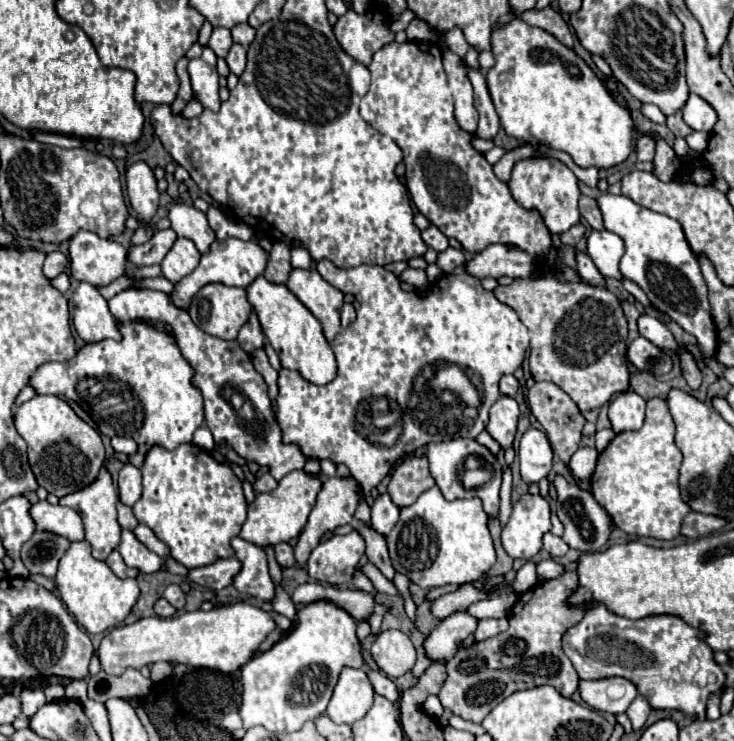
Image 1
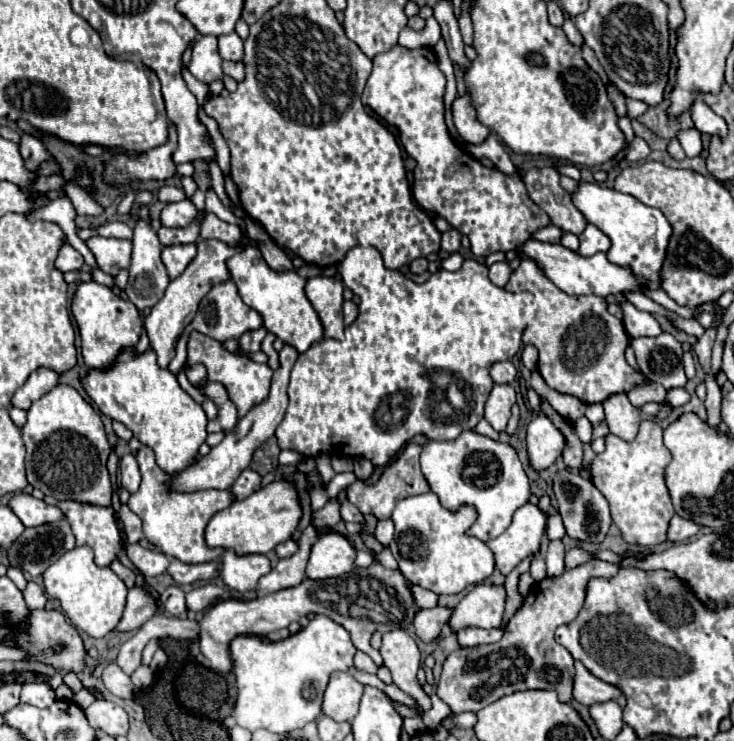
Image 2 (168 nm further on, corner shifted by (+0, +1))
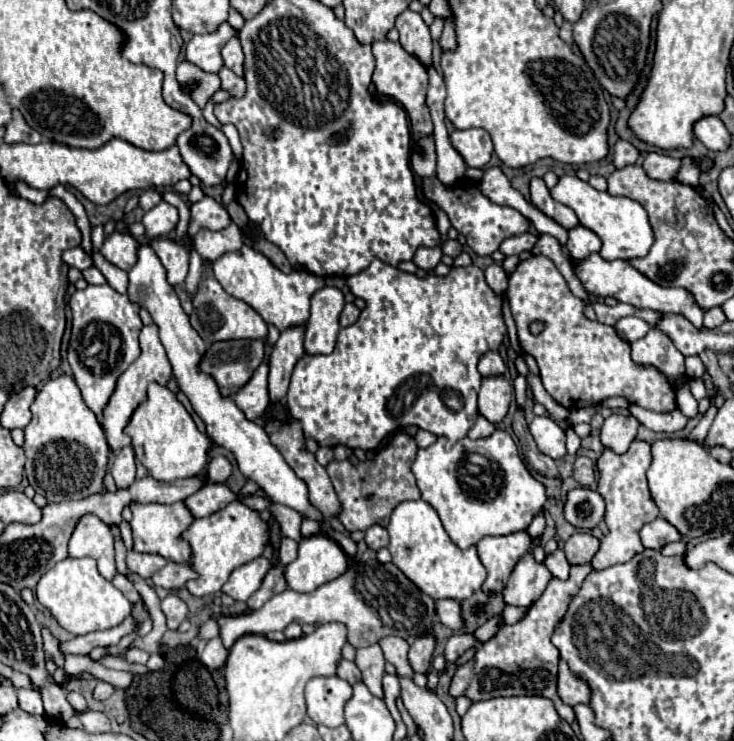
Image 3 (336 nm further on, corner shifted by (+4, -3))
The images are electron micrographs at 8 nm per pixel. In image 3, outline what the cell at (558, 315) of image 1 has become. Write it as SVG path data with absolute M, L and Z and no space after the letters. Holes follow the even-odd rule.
M530 256L528 260L522 260L516 272L510 274L506 296L510 300L510 310L518 328L520 346L538 360L544 388L558 404L562 404L568 410L578 410L584 406L600 404L604 398L610 398L610 396L624 396L628 398L630 404L636 404L652 412L666 414L676 410L676 388L670 384L668 376L650 364L636 364L630 356L630 344L620 340L612 326L600 324L596 320L588 320L584 316L586 304L570 292L566 280L562 278L562 274L558 272L558 268L554 266L550 258ZM532 322L544 324L540 334L530 332Z

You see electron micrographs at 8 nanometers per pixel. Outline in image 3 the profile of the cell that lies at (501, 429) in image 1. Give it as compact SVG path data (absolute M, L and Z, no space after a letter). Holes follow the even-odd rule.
M486 376L482 378L482 388L478 392L478 410L492 424L498 424L510 406L512 400L512 382L504 376Z

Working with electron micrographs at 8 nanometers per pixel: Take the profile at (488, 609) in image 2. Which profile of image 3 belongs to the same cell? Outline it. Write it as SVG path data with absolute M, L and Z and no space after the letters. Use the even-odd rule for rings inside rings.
M528 550L516 564L502 596L504 596L506 604L510 604L510 606L528 608L532 602L536 602L542 596L550 578L552 578L550 570L544 564L536 562L532 556L532 550Z

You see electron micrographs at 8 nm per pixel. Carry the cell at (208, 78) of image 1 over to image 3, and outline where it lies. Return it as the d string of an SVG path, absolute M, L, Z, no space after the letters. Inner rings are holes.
M222 22L216 32L196 34L186 44L186 58L188 58L188 62L196 64L204 72L218 72L224 66L220 50L234 36L238 36L238 30L234 30L228 22Z

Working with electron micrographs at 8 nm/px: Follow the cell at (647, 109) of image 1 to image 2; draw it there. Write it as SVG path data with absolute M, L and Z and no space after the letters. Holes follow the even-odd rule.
M628 98L626 104L628 104L628 118L638 118L638 116L642 116L642 114L648 112L648 104L646 104L646 102Z

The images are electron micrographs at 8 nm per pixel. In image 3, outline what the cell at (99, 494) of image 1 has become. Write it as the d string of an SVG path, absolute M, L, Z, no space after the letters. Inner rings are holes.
M88 514L78 522L68 542L68 554L70 558L94 558L106 580L112 580L118 574L114 564L114 536L110 528L104 526L104 522L94 514Z

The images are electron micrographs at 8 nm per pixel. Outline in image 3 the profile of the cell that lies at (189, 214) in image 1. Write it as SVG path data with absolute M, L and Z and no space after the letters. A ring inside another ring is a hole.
M158 202L154 208L144 212L142 224L146 228L146 238L160 238L170 234L178 224L178 210L168 202Z

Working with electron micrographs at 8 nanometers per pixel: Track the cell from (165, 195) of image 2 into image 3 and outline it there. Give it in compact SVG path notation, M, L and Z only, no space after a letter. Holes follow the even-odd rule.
M146 190L146 192L140 196L138 206L140 206L142 210L150 210L150 208L156 206L156 202L160 202L160 200L162 200L160 192L156 192L156 190Z

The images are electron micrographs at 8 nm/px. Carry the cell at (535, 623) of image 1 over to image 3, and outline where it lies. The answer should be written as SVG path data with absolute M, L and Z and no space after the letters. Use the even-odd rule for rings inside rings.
M584 564L584 566L572 566L570 578L564 582L558 578L552 578L544 594L528 608L524 620L512 626L502 626L494 638L482 644L482 648L476 652L476 656L470 662L456 668L450 694L454 698L464 694L474 702L490 700L496 696L544 696L554 702L554 708L560 714L560 718L572 724L576 720L574 710L570 706L564 706L564 702L558 698L558 692L556 692L560 652L550 642L550 636L556 628L556 622L560 622L560 618L566 614L568 602L578 594L582 580L590 572L592 572L592 566Z

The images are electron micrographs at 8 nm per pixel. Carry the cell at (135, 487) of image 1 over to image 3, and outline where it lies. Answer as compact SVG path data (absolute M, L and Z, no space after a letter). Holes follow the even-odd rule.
M126 446L120 452L116 452L110 472L112 472L118 488L120 486L130 486L134 482L136 464L134 464L134 450L132 450L132 446Z

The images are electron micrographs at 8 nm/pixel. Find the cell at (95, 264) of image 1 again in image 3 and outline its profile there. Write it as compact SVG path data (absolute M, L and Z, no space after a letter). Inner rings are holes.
M114 232L112 236L106 238L106 242L102 246L102 254L114 266L118 266L122 270L130 270L136 264L138 248L140 248L140 242L134 240L130 234Z

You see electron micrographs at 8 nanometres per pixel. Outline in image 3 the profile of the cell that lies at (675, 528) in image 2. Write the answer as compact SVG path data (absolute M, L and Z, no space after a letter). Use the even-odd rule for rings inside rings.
M656 518L650 524L644 524L640 530L640 540L644 548L662 548L674 540L680 540L680 532L670 524L664 522L664 518Z

